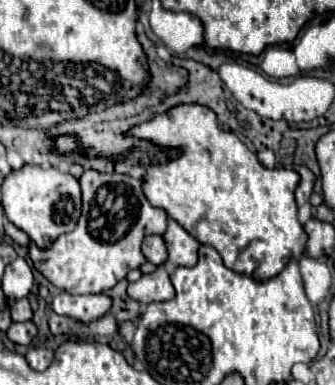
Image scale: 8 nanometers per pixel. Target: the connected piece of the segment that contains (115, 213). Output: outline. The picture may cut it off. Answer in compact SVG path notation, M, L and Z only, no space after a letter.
M96 169L84 171L80 177L82 187L82 215L72 233L54 241L54 245L40 249L28 243L30 259L54 287L72 295L102 293L112 289L126 277L130 269L138 269L146 261L140 245L146 235L162 235L166 231L166 211L152 207L142 193L142 181L120 175L100 173Z

